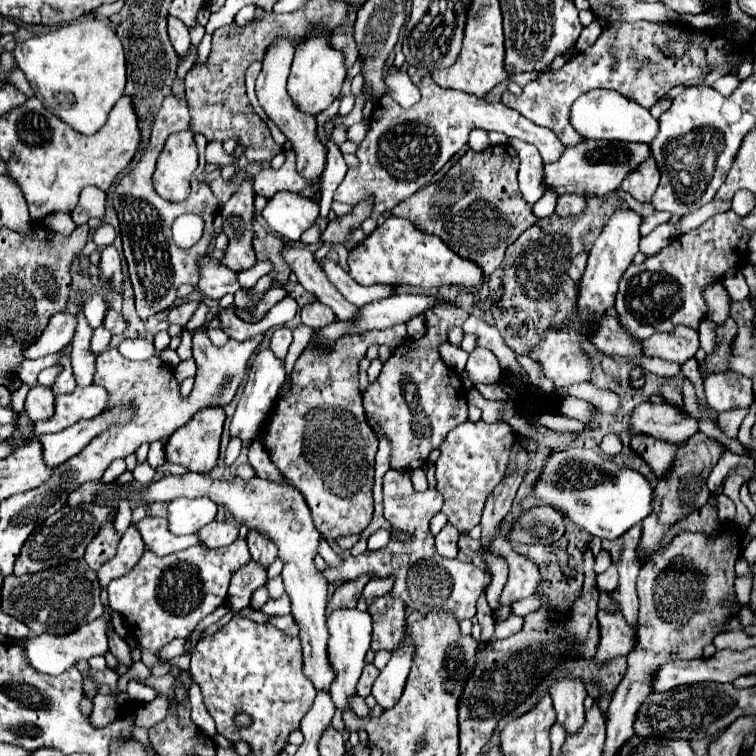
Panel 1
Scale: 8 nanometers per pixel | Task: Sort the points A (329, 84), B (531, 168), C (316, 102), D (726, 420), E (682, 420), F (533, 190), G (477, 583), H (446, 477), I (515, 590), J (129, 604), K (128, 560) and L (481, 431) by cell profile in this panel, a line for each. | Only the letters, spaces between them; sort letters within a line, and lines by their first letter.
A C
B F
D
E
G
H L
I
J
K

